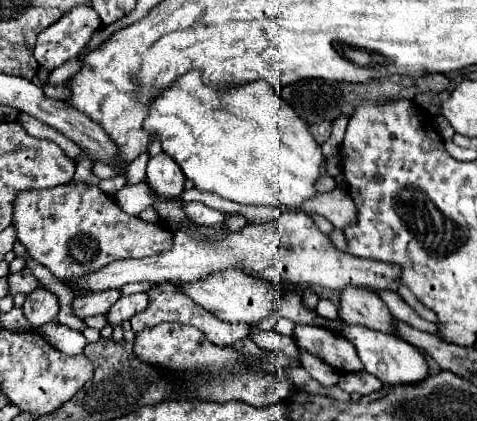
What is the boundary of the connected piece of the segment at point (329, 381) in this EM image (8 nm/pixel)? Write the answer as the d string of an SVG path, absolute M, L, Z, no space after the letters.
M301 352L301 360L303 360L303 368L319 382L319 384L323 384L323 386L335 386L337 382L339 382L339 374L333 370L333 368L329 368L325 362L321 362L321 360L317 360L317 358L313 358L311 354L307 354L307 352Z

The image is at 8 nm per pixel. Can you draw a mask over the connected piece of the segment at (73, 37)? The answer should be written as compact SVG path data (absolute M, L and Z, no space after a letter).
M75 6L55 24L41 30L33 49L39 67L55 70L75 58L101 26L97 12L91 6Z

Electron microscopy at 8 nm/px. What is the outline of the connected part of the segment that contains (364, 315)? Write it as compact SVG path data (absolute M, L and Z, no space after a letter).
M349 284L339 290L339 298L339 318L345 322L395 334L395 318L375 292Z

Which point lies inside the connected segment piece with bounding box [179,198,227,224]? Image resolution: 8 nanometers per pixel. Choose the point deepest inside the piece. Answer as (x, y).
(199, 213)

